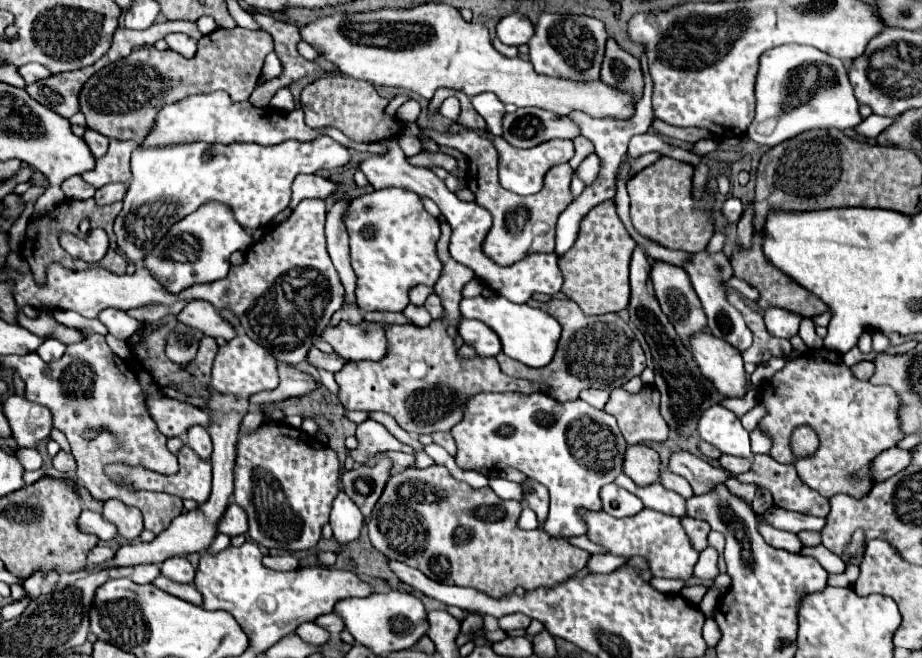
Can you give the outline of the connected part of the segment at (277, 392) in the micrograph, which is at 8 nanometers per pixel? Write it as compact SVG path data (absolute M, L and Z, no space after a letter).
M279 364L279 376L281 376L281 382L275 390L265 390L265 392L253 394L249 402L251 404L275 404L279 400L301 398L301 396L307 396L313 390L317 390L317 382L309 374L305 374L293 366Z

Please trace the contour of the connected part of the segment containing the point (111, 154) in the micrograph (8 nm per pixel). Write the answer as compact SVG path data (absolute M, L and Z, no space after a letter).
M111 140L107 154L97 160L95 170L85 172L81 178L95 188L101 188L111 182L127 182L131 176L129 160L131 160L131 152L135 148L139 148L139 146L131 140L127 140L127 142Z

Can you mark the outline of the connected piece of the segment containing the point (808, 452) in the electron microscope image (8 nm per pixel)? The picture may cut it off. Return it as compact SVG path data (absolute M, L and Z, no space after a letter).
M799 426L792 433L791 447L795 456L813 456L815 450L819 448L819 436L813 428Z

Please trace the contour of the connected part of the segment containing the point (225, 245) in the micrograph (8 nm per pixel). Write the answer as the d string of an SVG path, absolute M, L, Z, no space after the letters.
M207 202L197 212L185 216L163 236L161 242L145 256L143 266L159 280L167 292L179 294L195 284L207 284L223 280L231 268L229 256L237 250L247 250L253 238L237 224L231 210L219 202Z

